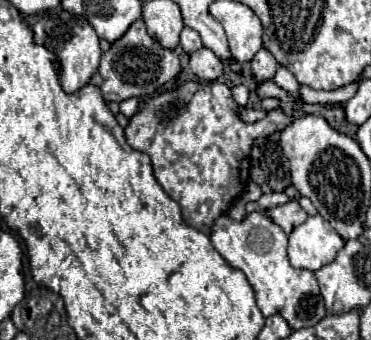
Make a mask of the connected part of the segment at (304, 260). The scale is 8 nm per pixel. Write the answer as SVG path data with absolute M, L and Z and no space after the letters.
M316 214L292 230L288 258L294 268L316 272L330 264L340 248L344 248L344 240L320 214Z

